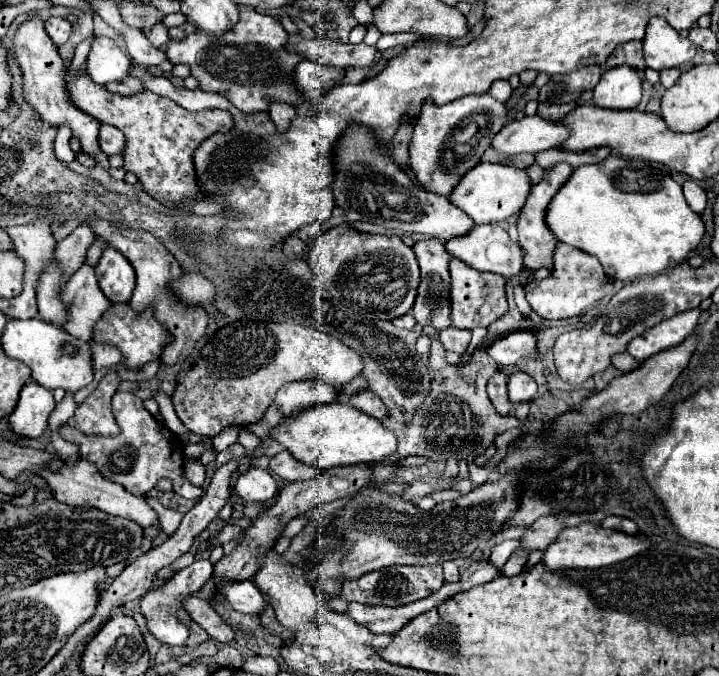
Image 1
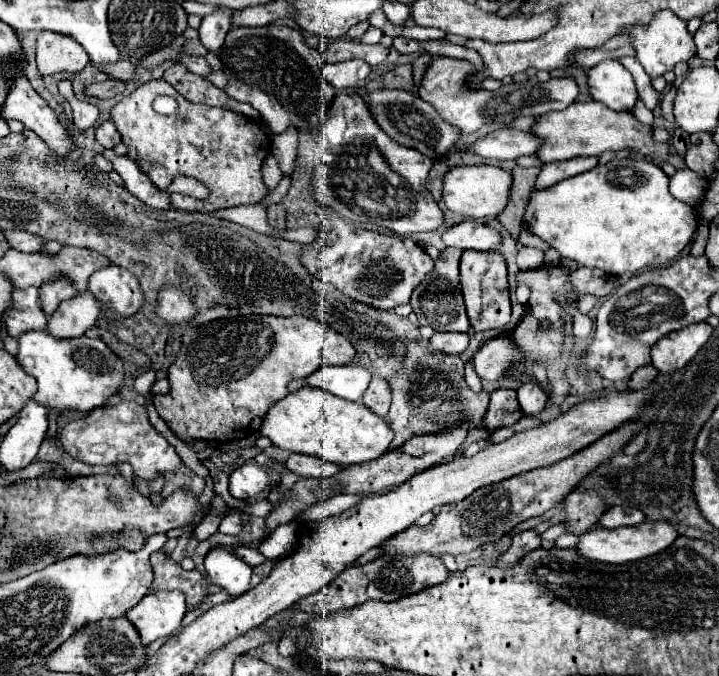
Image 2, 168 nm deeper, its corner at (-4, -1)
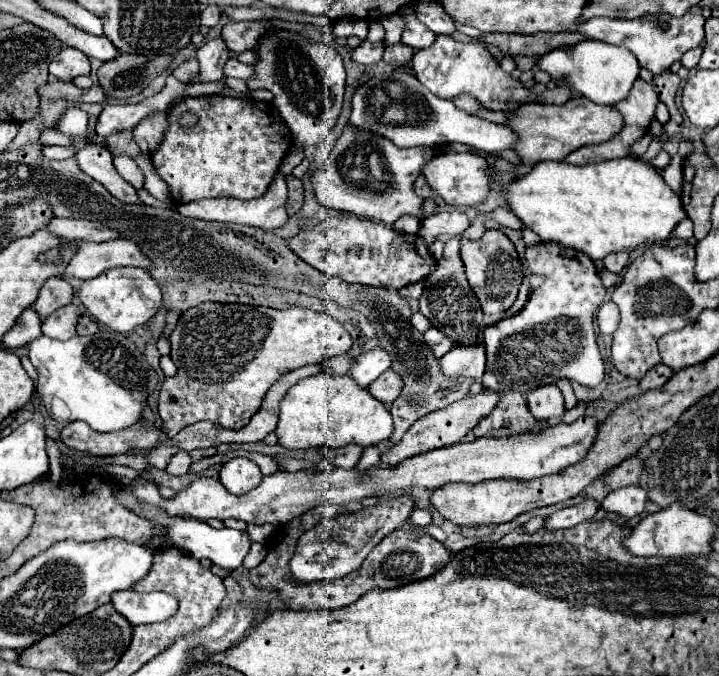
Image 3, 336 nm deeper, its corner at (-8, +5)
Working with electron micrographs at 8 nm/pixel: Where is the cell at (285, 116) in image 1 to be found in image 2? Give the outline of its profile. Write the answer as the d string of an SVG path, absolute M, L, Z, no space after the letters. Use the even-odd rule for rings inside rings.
M288 127L284 133L274 135L274 139L272 139L270 153L274 153L274 157L278 159L284 175L290 175L290 171L292 171L292 163L296 159L296 145L298 145L296 127Z

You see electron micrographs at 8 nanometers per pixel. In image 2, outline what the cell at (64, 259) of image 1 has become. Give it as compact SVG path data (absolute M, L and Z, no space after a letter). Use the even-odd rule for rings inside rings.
M58 275L40 287L40 303L46 315L52 315L64 299L72 299L78 293L74 283L66 275Z

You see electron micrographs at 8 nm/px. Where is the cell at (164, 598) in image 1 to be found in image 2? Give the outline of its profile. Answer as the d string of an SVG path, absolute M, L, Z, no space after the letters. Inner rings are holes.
M182 591L148 593L126 617L134 623L144 645L156 639L168 639L180 631L186 615L186 595Z

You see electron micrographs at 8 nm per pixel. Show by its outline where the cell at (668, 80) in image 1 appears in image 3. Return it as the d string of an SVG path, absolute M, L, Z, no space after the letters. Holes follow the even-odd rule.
M696 47L696 49L686 51L684 57L682 57L682 65L688 67L688 69L696 69L696 65L700 61L700 55L702 55L702 47Z

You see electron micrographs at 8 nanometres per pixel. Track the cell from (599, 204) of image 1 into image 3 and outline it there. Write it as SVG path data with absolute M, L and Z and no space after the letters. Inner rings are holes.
M622 157L610 159L594 165L568 165L564 161L542 161L534 165L534 169L518 179L510 179L502 185L500 197L506 201L510 211L534 233L540 235L542 241L558 243L564 247L578 249L586 253L592 261L604 259L610 253L622 249L636 249L642 243L660 243L666 241L672 229L686 217L680 195L676 195L660 177L660 171L650 163L638 157Z

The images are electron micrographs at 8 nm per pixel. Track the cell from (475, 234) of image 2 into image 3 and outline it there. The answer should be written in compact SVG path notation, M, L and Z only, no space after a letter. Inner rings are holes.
M454 209L454 211L440 211L436 215L426 217L420 223L418 235L426 241L426 245L432 245L440 235L462 235L462 231L470 225L468 217L464 215L462 209Z

